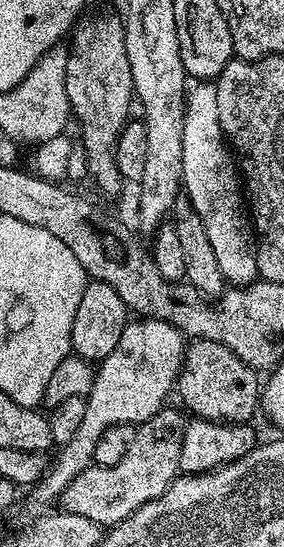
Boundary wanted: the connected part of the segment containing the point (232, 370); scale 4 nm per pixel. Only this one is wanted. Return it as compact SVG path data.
M197 338L195 340L189 341L187 343L186 349L184 351L184 365L180 368L180 376L178 379L178 394L180 390L180 398L193 410L195 417L200 420L219 420L224 424L248 424L253 420L252 417L255 416L256 410L258 414L258 407L262 402L262 378L257 371L253 370L251 366L248 366L243 362L237 354L234 353L230 348L226 348L222 344L218 344L214 340L206 340L205 338Z

